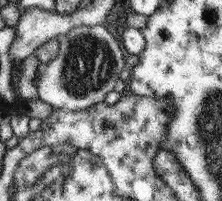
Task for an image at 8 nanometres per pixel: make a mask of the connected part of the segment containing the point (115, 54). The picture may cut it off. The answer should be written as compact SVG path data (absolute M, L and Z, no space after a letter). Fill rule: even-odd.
M105 24L78 25L57 38L60 41L57 57L39 68L36 87L39 99L55 110L69 111L84 110L105 101L105 95L113 91L119 81L125 63L119 41L105 29Z

